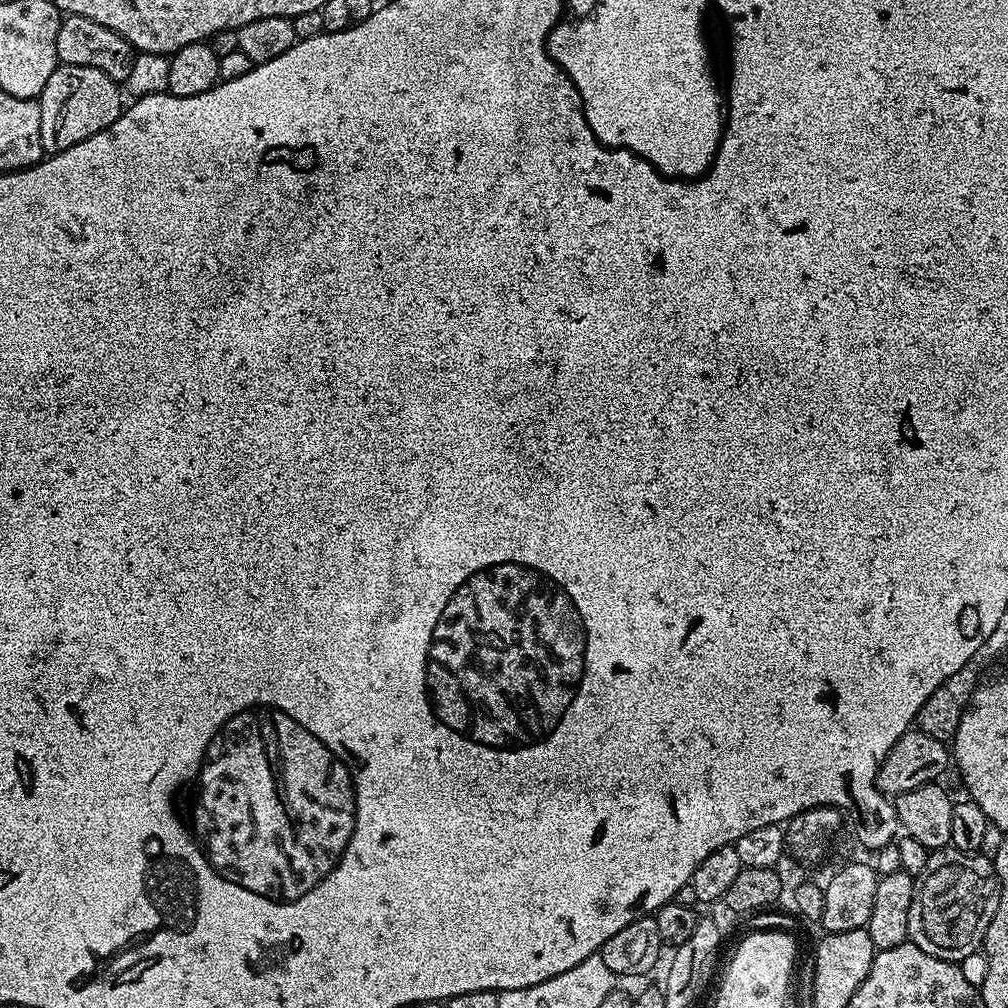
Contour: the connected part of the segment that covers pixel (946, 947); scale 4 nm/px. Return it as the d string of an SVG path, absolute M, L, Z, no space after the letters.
M951 846L933 851L926 862L926 870L914 880L908 940L926 950L926 954L934 954L934 958L964 962L967 956L983 949L986 930L990 930L990 922L994 922L999 901L1000 880L991 859L959 852Z

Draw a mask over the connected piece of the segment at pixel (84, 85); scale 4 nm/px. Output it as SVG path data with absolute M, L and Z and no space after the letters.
M69 64L56 67L38 97L42 114L40 137L45 153L70 150L70 146L94 138L98 130L106 130L106 126L114 123L126 107L125 101L120 101L120 92L122 96L121 85L102 74L102 70Z

